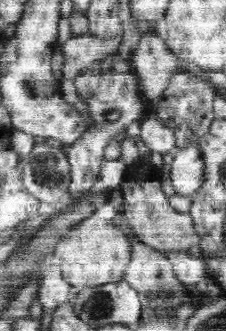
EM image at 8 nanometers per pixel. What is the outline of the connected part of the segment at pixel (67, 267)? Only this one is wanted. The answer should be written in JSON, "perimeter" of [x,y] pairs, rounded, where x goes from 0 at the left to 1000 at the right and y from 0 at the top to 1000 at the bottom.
{"perimeter":[[[403,644],[283,713],[235,752],[261,779],[279,846],[341,867],[394,867],[553,843],[562,801],[588,764],[580,725],[491,668]]]}

